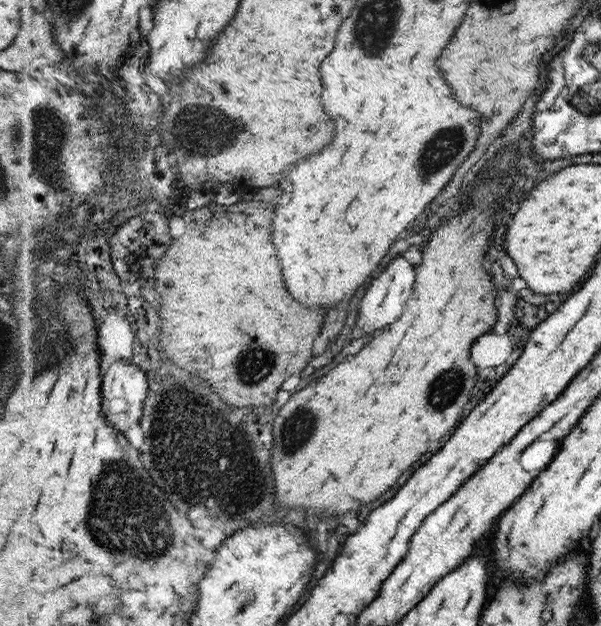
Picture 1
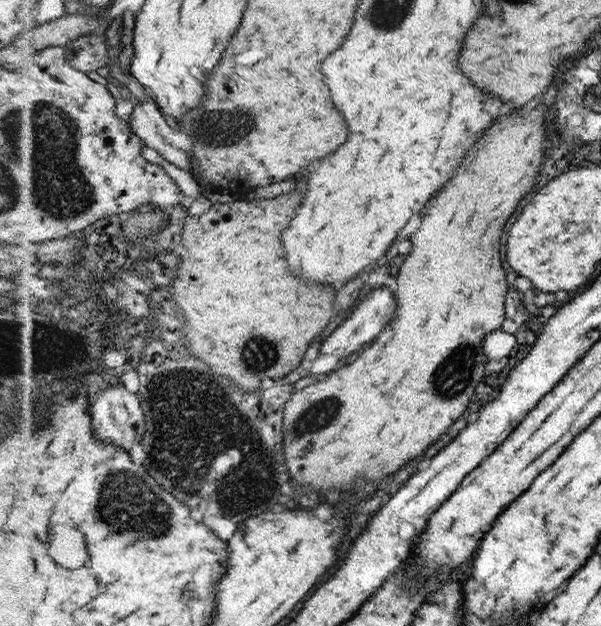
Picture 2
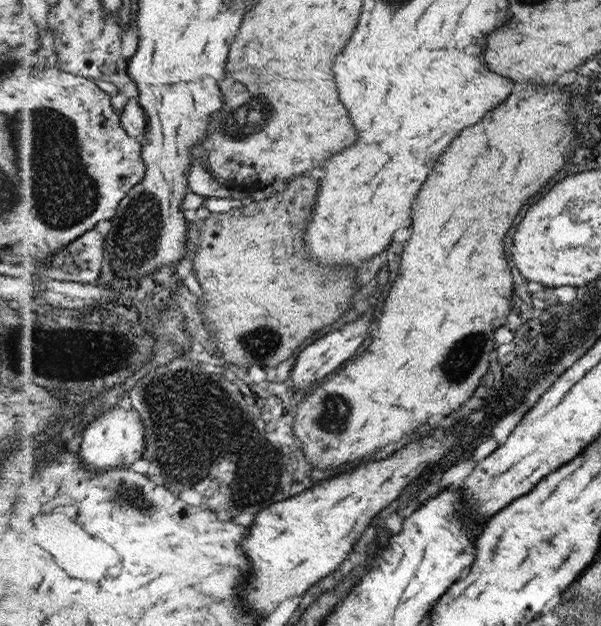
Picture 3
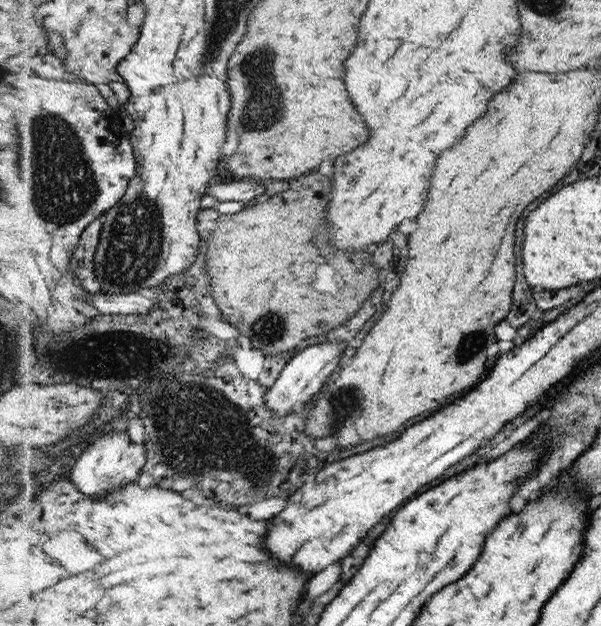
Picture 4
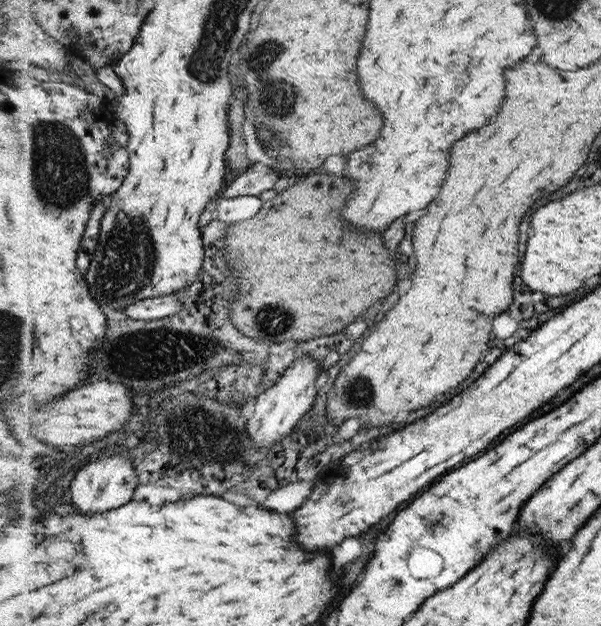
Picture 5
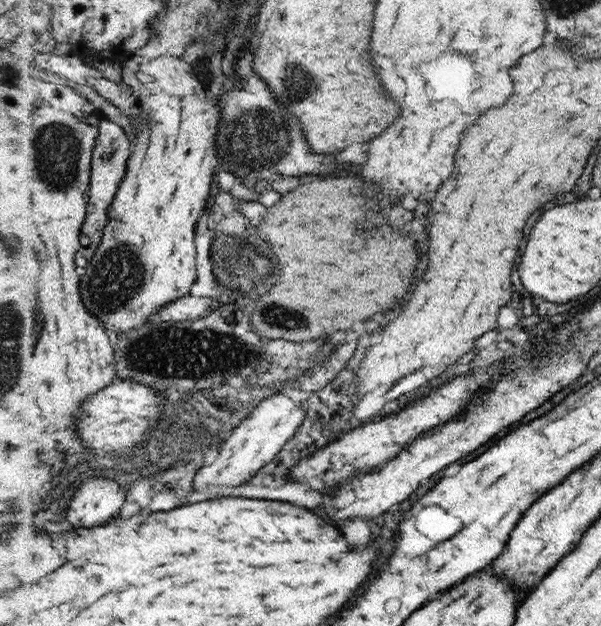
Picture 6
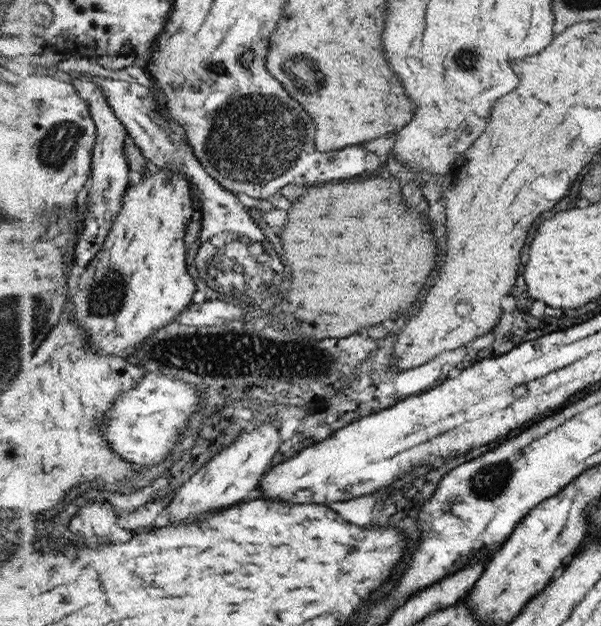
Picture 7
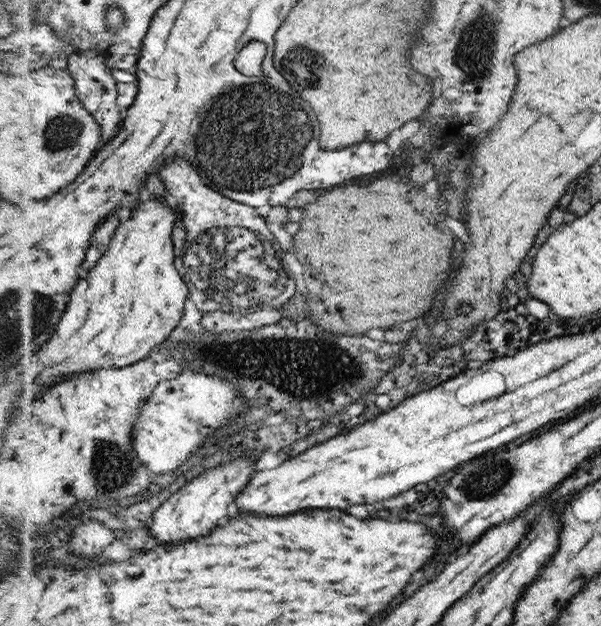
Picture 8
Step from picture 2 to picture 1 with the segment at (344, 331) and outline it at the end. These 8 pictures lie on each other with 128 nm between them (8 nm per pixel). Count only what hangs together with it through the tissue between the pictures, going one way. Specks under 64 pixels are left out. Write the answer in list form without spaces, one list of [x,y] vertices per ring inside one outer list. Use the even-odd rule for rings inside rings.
[[[396,255],[391,260],[381,275],[372,281],[372,284],[366,289],[366,296],[362,296],[360,300],[360,310],[356,314],[356,328],[354,332],[362,332],[362,334],[372,334],[374,330],[381,330],[388,327],[388,324],[396,322],[402,315],[405,304],[409,300],[409,296],[413,292],[413,284],[415,283],[415,267],[406,261],[402,255]]]

